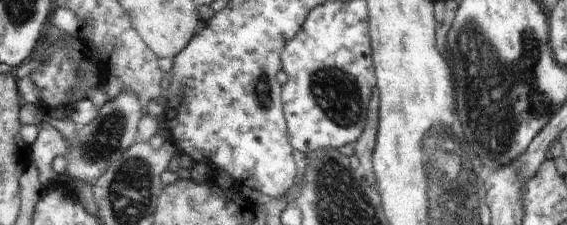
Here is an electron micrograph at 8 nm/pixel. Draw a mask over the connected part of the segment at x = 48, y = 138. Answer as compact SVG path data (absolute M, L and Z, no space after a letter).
M43 122L36 141L29 147L31 147L31 161L37 166L39 182L46 188L59 176L52 167L53 159L68 155L71 146L55 127Z

